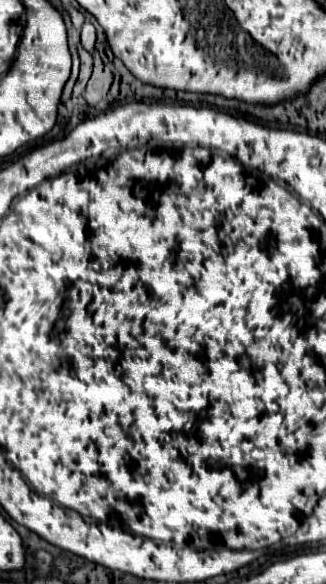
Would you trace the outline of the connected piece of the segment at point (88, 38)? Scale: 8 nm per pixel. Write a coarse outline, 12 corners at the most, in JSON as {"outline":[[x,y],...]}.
{"outline":[[84,22],[80,40],[84,50],[94,50],[96,32],[90,22]]}

